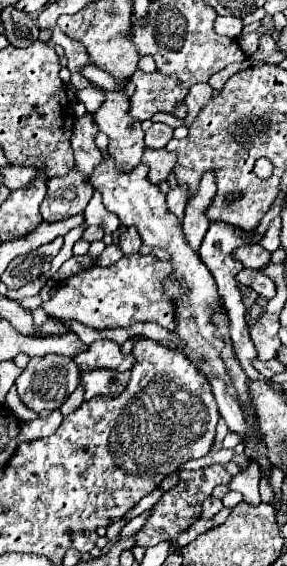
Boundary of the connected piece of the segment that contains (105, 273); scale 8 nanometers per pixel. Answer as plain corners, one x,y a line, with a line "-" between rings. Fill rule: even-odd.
137,253
124,256
119,263
111,267
93,265
91,269
65,279
57,285
55,295
41,307
49,317
75,319
93,329
133,327
135,323
151,321
173,331
173,302
164,297
163,287
171,271
173,268
168,261
159,261
153,255

